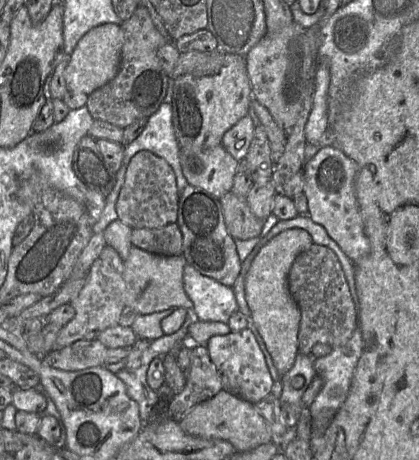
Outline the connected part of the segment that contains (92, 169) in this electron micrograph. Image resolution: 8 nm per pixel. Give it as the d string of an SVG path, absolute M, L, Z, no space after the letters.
M86 135L79 141L72 165L73 171L86 186L108 197L116 183L116 172L105 162L94 138Z

